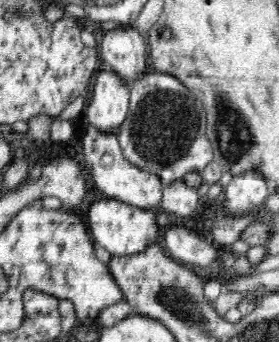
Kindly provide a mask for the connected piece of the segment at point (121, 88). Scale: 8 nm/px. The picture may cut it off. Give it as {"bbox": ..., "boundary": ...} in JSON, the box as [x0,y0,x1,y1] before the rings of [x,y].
{"bbox":[82,67,130,134],"boundary":[[[106,67],[96,75],[90,103],[82,116],[96,129],[116,134],[129,111],[130,84]]]}

